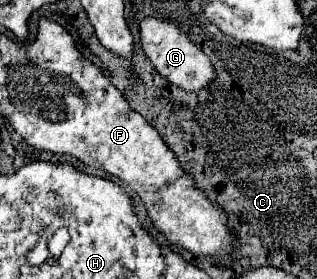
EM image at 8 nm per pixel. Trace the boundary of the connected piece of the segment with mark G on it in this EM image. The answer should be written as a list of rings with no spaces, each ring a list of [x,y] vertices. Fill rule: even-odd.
[[[146,18],[140,22],[140,36],[142,36],[142,48],[144,48],[146,56],[150,58],[150,62],[154,64],[154,68],[164,78],[168,78],[168,82],[172,82],[174,86],[192,92],[192,90],[206,88],[214,82],[216,70],[210,64],[208,56],[202,54],[202,50],[194,42],[190,42],[188,36],[174,24],[156,20],[156,18]]]

